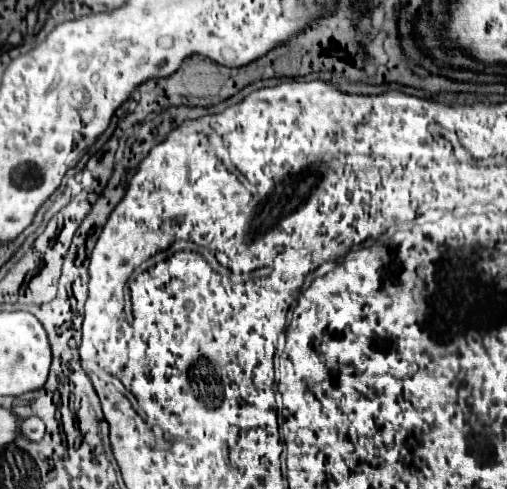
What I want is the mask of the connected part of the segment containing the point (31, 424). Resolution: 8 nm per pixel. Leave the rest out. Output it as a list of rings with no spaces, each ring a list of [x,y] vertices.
[[[30,416],[30,418],[26,418],[22,428],[24,428],[22,434],[24,434],[28,440],[32,440],[32,442],[42,440],[42,436],[44,436],[44,422],[42,422],[38,416]]]

